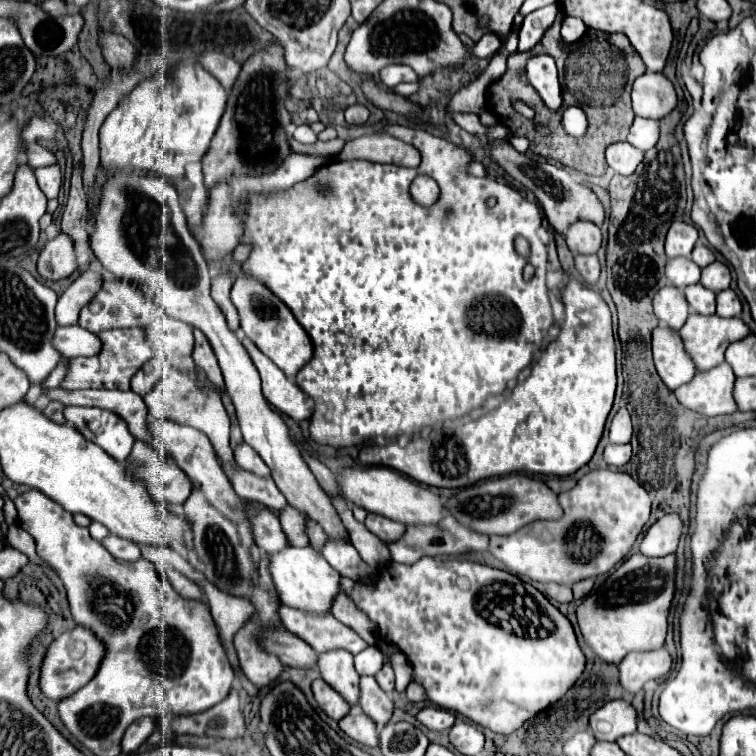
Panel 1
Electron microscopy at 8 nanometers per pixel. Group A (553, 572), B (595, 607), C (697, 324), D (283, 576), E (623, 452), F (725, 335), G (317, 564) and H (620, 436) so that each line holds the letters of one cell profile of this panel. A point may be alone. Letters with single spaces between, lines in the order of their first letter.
A
B
C F
D G
E
H

